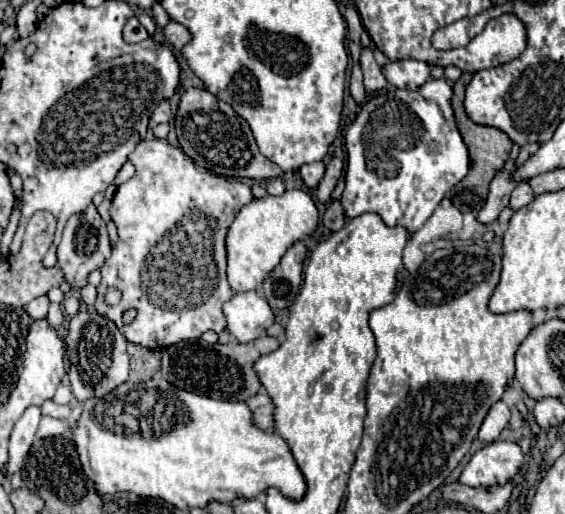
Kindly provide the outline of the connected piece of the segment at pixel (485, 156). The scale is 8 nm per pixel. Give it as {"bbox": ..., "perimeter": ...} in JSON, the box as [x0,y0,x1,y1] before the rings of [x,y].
{"bbox":[451,73,513,213],"perimeter":[[[463,73],[459,77],[459,81],[455,81],[453,85],[453,111],[455,111],[455,119],[457,119],[457,127],[461,131],[461,137],[465,141],[465,145],[469,147],[469,157],[471,157],[471,167],[469,167],[469,175],[459,181],[453,191],[451,191],[451,201],[453,205],[463,211],[463,213],[475,213],[479,211],[483,205],[485,205],[485,197],[489,193],[489,183],[491,179],[495,177],[497,169],[503,169],[505,161],[509,159],[509,151],[511,151],[511,145],[513,141],[509,141],[509,135],[503,133],[501,129],[497,127],[485,127],[485,125],[477,125],[473,123],[467,113],[465,113],[465,107],[463,107],[463,99],[465,99],[465,87],[467,83],[471,81],[471,73]]]}

